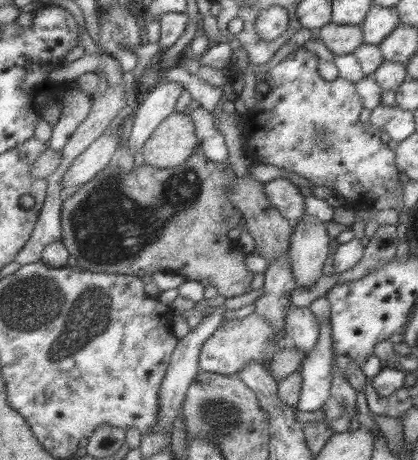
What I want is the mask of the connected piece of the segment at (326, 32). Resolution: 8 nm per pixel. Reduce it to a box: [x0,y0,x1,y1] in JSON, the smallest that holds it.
[316,22,363,55]

